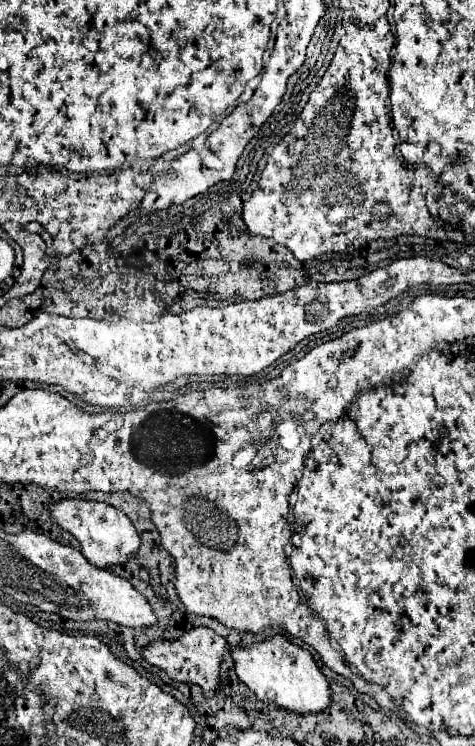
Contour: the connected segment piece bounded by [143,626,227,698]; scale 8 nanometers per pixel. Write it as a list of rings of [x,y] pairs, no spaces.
[[[197,626],[197,628],[191,628],[189,632],[185,632],[175,642],[153,642],[153,644],[145,646],[143,658],[149,664],[161,668],[171,680],[201,686],[205,698],[211,698],[223,686],[221,676],[219,676],[219,668],[221,668],[225,652],[227,652],[227,640],[223,636],[215,634],[211,628]]]

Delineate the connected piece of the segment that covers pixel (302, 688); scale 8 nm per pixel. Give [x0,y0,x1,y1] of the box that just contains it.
[231,636,331,714]

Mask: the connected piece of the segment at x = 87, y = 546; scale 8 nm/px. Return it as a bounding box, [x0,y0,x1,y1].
[51,500,141,568]

